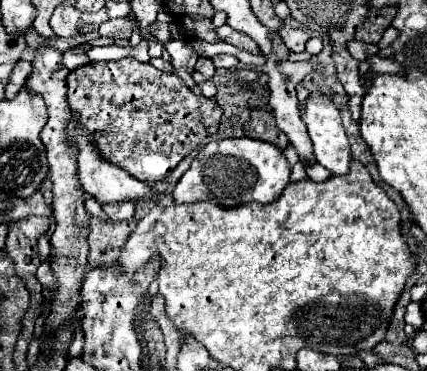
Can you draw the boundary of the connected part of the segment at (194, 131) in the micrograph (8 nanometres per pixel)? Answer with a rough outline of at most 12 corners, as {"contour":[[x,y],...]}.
{"contour":[[137,59],[67,75],[101,155],[161,181],[221,107]]}

